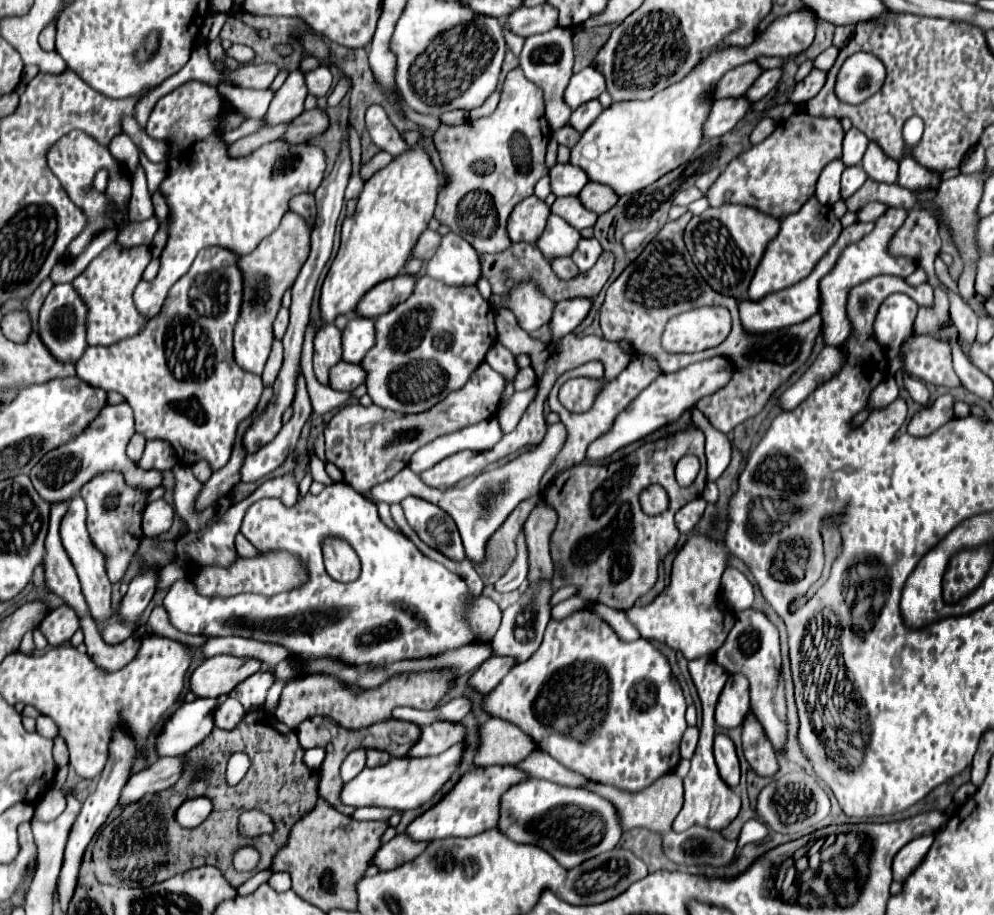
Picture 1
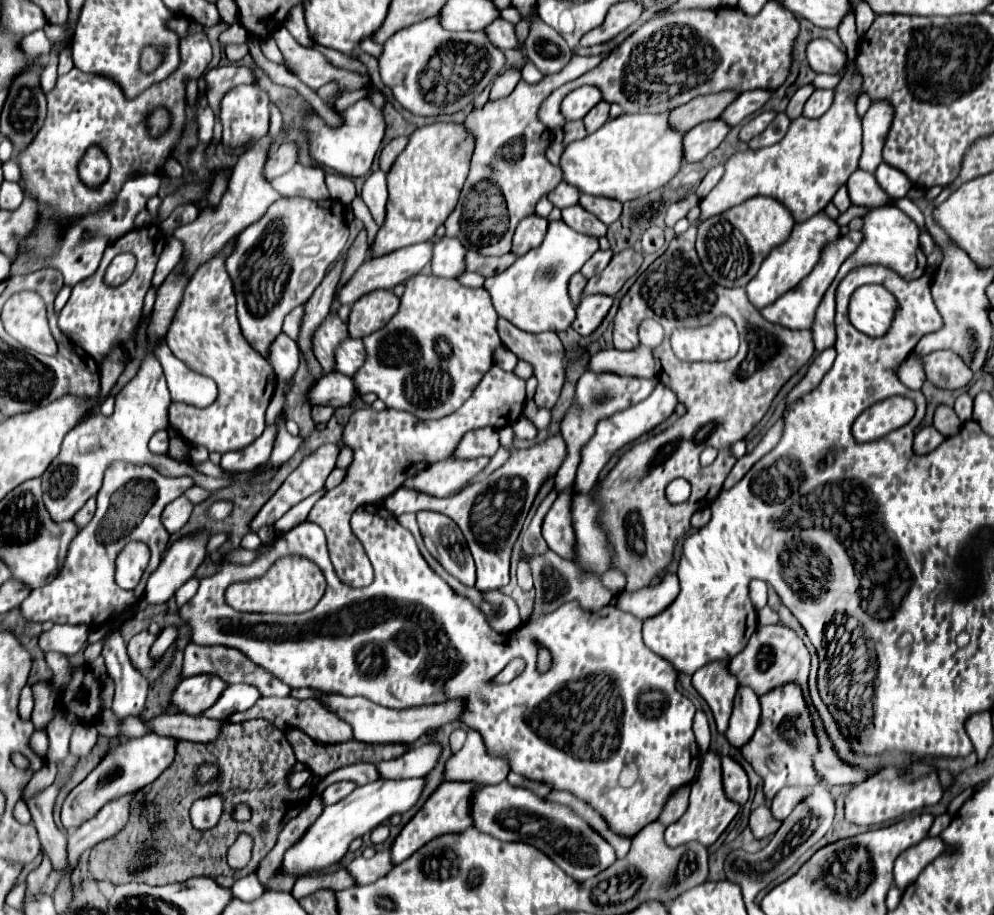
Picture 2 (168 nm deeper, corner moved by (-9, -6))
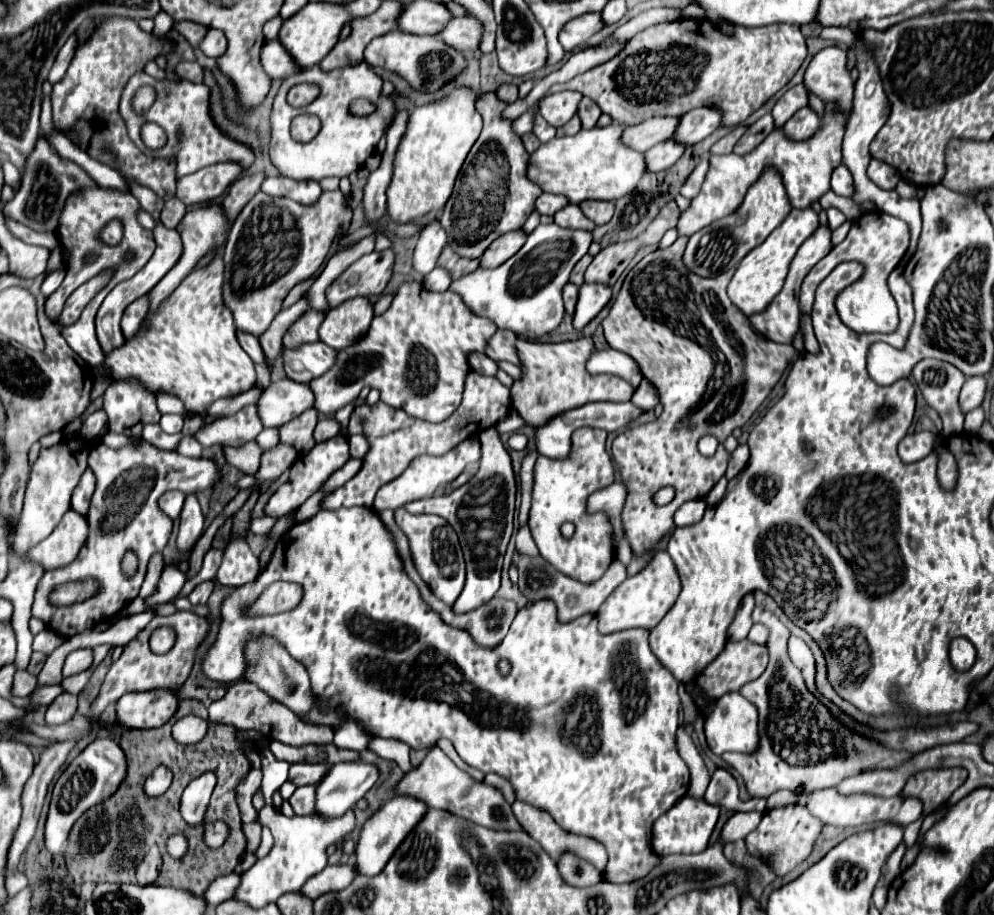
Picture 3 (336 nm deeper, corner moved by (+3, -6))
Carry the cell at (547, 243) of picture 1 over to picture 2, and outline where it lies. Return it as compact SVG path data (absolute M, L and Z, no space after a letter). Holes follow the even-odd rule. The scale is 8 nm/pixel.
M550 222L542 244L528 254L520 256L502 274L486 278L484 288L490 292L492 306L500 318L506 318L514 326L526 332L560 332L566 330L576 310L568 296L568 280L580 270L580 266L598 250L598 238L578 234L566 222Z

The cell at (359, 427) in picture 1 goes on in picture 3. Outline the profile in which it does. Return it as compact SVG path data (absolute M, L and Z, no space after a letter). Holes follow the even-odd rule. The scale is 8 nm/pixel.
M470 372L466 378L462 404L448 420L444 420L440 424L412 418L404 410L390 408L384 402L376 402L374 406L366 406L366 404L356 406L350 416L348 434L362 434L368 440L370 448L368 448L366 456L362 458L360 472L352 480L348 480L342 488L328 494L320 502L320 510L340 510L340 508L350 508L350 506L368 506L370 508L378 488L384 486L386 482L398 478L414 458L418 458L422 454L442 456L446 452L450 452L462 440L476 436L482 430L494 426L500 418L504 418L510 412L510 404L512 404L510 388L506 388L502 382L498 382L498 378Z

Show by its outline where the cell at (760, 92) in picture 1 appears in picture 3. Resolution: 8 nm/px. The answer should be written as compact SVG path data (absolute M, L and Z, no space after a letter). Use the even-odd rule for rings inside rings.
M702 106L690 110L680 118L674 138L678 138L678 142L688 142L688 146L692 146L710 136L714 130L718 130L720 122L722 122L722 112L718 108Z

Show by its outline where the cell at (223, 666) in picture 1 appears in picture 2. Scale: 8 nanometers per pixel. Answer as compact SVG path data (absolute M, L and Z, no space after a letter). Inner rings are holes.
M200 674L184 678L170 696L170 708L174 708L178 714L198 716L218 700L224 688L226 684L218 676Z

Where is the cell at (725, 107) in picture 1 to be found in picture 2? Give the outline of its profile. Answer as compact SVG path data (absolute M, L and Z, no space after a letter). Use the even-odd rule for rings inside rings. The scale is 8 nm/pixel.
M720 118L702 122L700 126L694 126L686 132L686 138L682 140L682 152L686 162L700 162L718 148L718 144L726 138L730 128L722 124Z

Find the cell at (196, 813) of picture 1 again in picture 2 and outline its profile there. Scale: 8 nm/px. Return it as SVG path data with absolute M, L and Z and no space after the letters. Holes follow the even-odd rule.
M210 794L206 798L200 798L190 808L190 820L196 830L210 830L220 820L220 808L222 808L222 796Z

